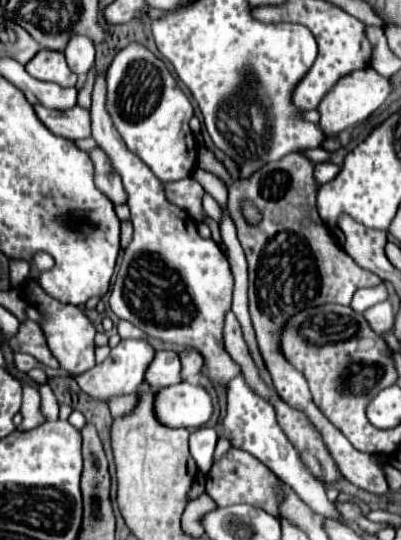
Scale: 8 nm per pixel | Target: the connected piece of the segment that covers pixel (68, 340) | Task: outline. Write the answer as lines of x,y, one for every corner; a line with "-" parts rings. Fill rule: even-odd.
37,252
31,258
31,274
23,284
23,296
31,306
35,306
41,312
39,326
45,332
47,346
53,352
53,356
59,360
59,366
71,374
81,374
81,372
95,366
95,334
97,334
97,330
95,330
93,322
89,320
89,316
85,316
85,312
81,308
71,306
71,304
63,304
41,290
39,274
49,270
51,266
53,266
53,258
45,252

